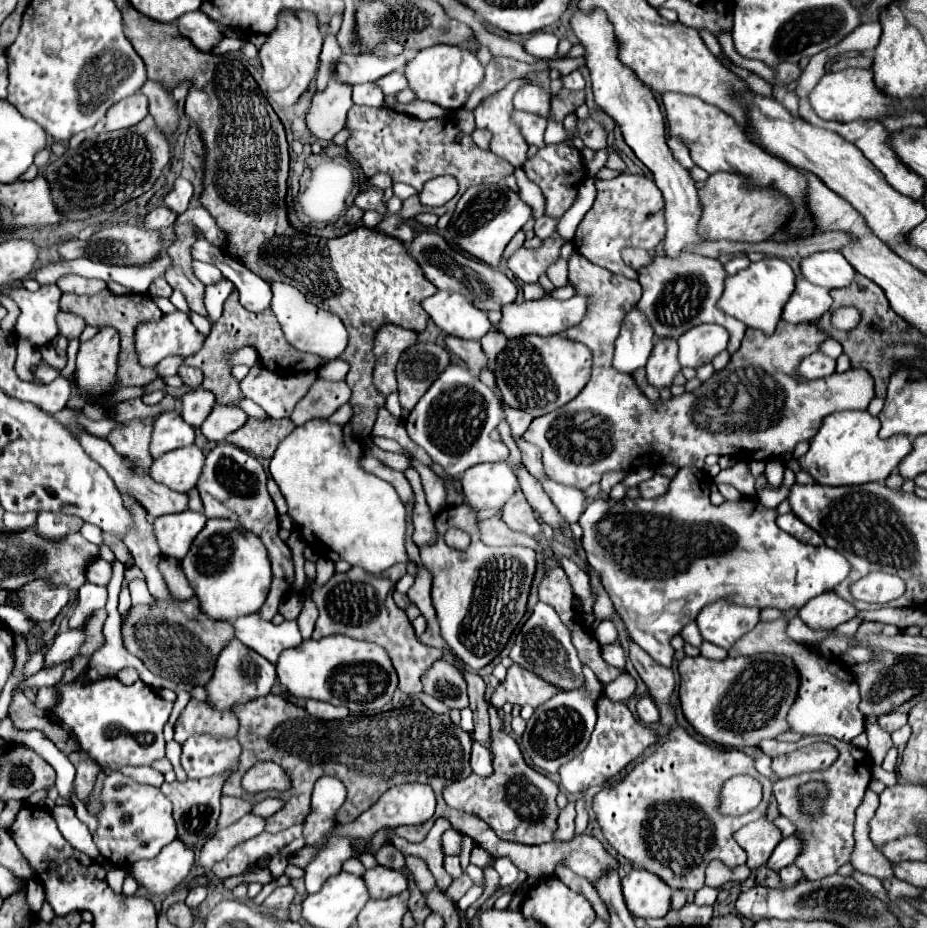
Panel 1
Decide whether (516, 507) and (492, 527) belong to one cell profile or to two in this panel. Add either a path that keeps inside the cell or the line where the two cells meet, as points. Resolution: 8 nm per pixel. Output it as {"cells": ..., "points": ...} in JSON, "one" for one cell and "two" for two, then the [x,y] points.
{"cells":"two","points":[[503,517],[504,523],[512,531],[525,533],[529,536],[535,537]]}

